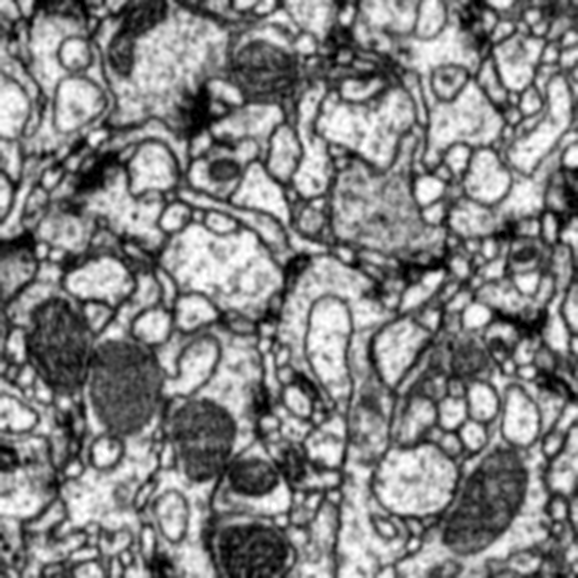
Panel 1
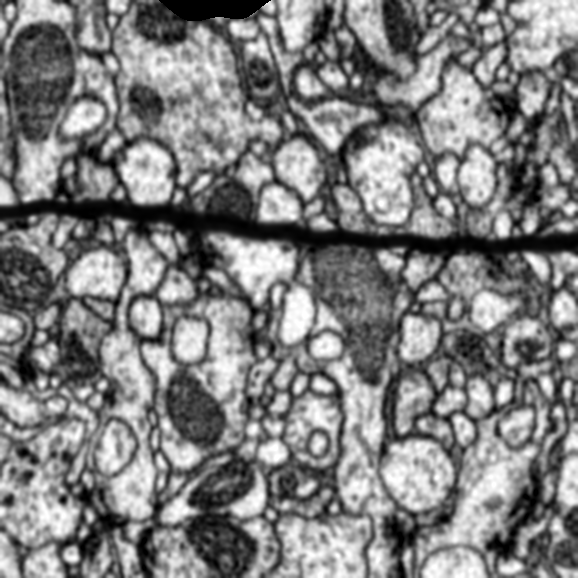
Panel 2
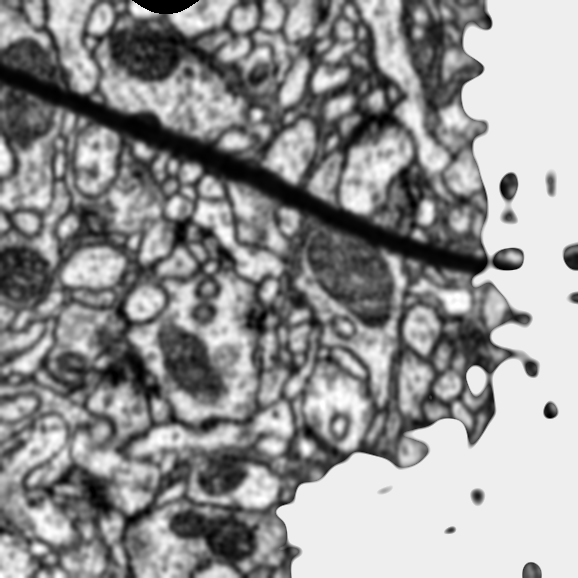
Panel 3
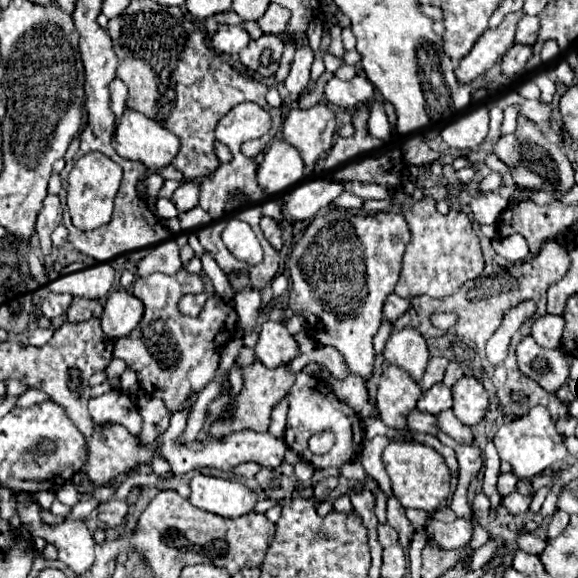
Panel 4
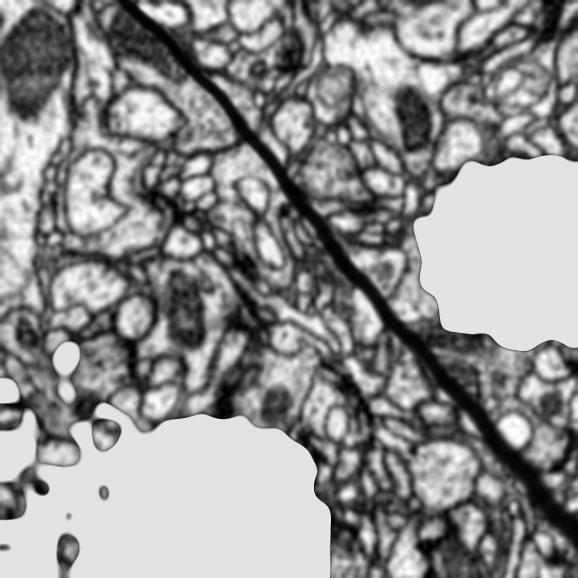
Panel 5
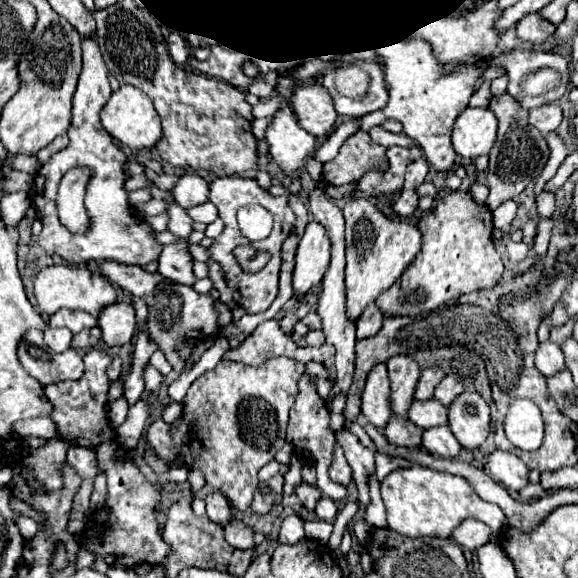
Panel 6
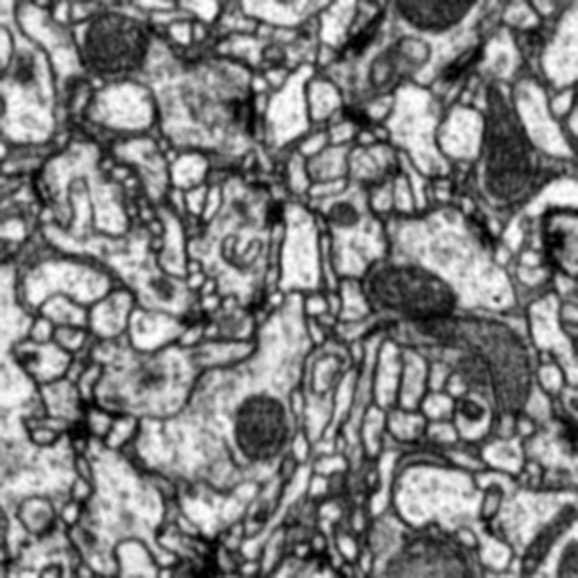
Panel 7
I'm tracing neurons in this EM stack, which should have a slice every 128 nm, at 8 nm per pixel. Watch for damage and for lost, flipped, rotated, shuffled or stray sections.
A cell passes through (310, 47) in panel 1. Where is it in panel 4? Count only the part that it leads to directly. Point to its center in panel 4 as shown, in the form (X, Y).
(350, 95)

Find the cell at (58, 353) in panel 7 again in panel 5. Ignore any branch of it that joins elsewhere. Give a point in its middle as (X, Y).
(19, 334)

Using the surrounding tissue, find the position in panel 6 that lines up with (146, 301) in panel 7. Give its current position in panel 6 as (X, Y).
(151, 308)

